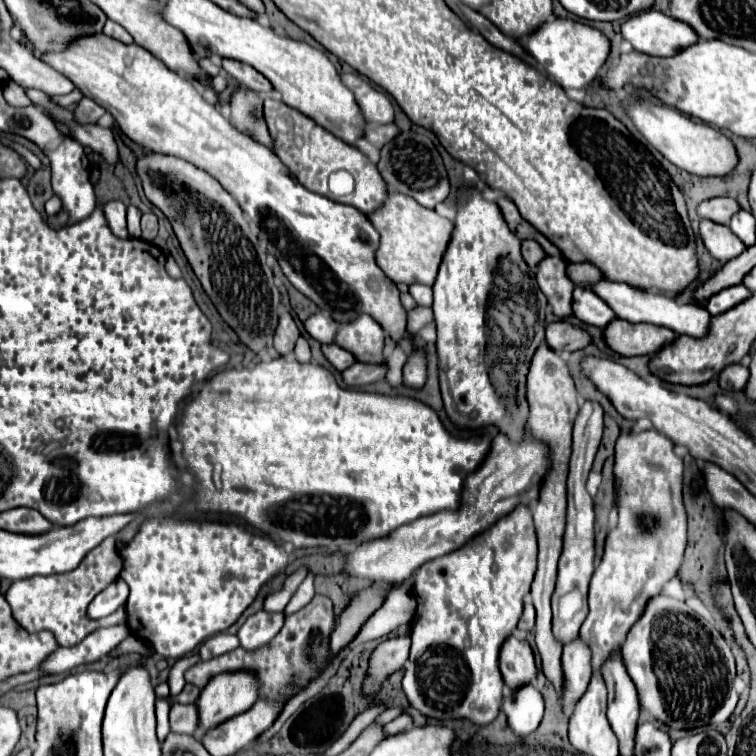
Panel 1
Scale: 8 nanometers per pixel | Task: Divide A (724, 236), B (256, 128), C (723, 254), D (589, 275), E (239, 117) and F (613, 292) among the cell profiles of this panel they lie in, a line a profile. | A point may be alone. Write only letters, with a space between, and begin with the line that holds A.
A C
B E
D
F

